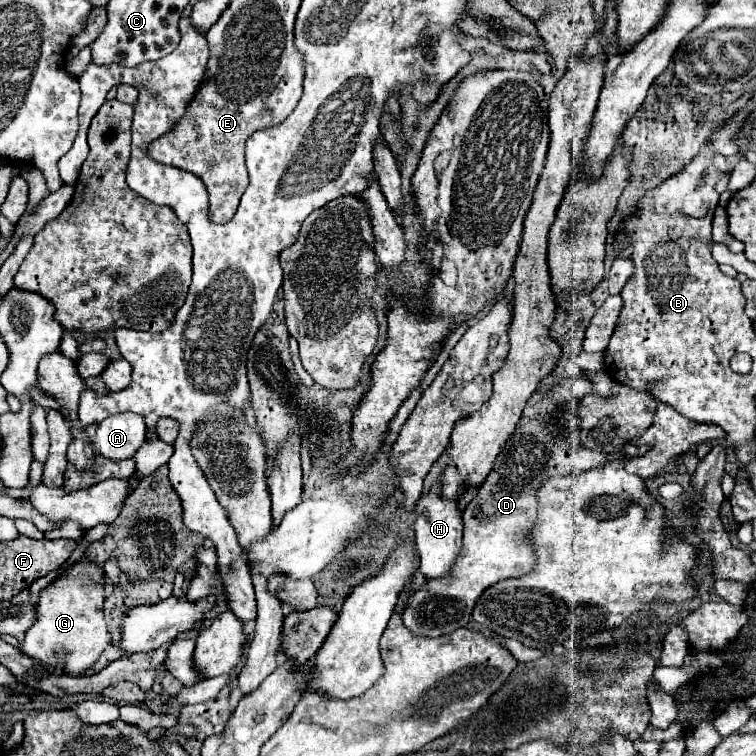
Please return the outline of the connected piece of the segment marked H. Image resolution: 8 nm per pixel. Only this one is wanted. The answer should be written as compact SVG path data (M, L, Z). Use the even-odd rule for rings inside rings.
M432 487L428 495L422 495L416 501L414 513L416 513L414 533L416 533L416 549L420 553L420 573L428 579L444 577L448 569L454 565L458 551L462 547L462 513L458 509L458 503L438 497L438 487Z

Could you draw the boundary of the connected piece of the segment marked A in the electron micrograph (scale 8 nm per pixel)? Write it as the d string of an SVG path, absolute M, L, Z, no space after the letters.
M118 413L106 417L94 433L94 447L110 461L122 461L134 457L138 447L146 439L144 419L136 413Z

